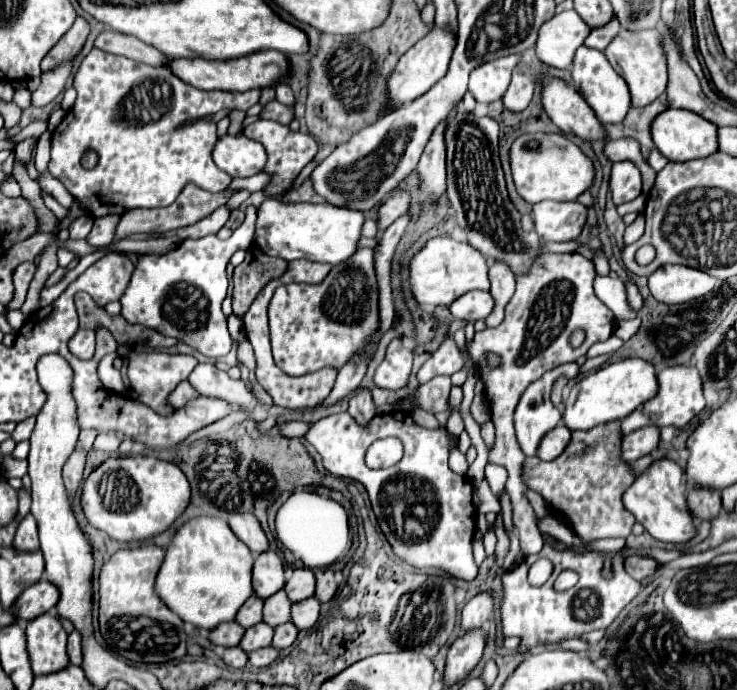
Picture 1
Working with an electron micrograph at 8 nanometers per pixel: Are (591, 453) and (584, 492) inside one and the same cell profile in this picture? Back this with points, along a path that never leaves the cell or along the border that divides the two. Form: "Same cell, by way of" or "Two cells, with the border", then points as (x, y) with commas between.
Same cell, by way of (580, 475)

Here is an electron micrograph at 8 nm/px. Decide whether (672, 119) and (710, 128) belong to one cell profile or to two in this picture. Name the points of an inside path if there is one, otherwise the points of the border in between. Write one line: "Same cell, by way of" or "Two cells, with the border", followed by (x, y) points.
Same cell, by way of (690, 132)

